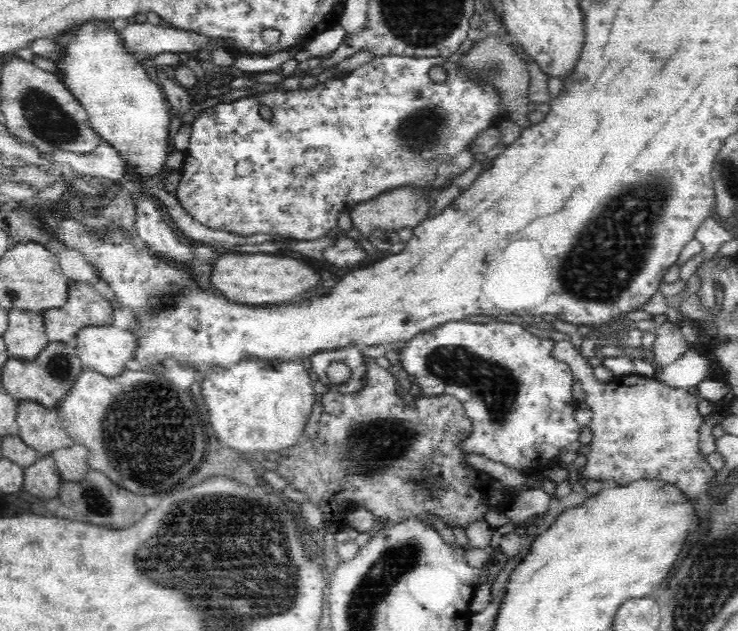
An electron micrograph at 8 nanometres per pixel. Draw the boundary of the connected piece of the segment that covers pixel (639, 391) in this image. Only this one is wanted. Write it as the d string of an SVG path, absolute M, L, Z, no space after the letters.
M570 341L556 342L553 349L554 359L565 362L570 367L575 381L580 381L584 387L585 402L592 410L589 428L593 434L590 453L587 456L582 474L584 480L600 480L604 487L627 485L635 480L656 479L675 484L676 488L699 506L707 505L709 499L709 484L715 479L717 471L712 469L705 457L700 454L700 426L704 424L704 415L698 411L698 394L691 394L686 389L669 388L656 379L642 375L617 376L608 383L602 383L594 377L593 368L588 360L576 350Z

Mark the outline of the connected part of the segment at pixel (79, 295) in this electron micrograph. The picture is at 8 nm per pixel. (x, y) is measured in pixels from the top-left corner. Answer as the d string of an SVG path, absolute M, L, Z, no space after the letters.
M69 282L68 300L64 307L41 314L50 343L73 343L78 332L86 327L109 327L113 324L112 303L106 300L89 282Z

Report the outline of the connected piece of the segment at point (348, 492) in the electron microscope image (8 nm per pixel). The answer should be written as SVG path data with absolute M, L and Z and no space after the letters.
M364 357L364 366L367 367L366 373L364 374L363 387L355 393L343 393L340 394L335 389L331 389L322 396L322 418L318 422L318 432L312 440L297 440L290 448L279 449L277 452L282 456L282 460L278 460L278 474L284 476L288 480L288 484L296 490L300 490L302 494L308 496L308 502L314 502L322 512L324 512L324 528L326 524L330 526L332 522L338 524L338 526L347 527L348 520L346 516L352 512L352 508L360 508L364 506L366 510L370 510L384 526L390 526L390 524L398 524L408 521L408 518L420 518L424 522L430 522L430 516L438 516L442 522L446 522L448 528L452 528L450 524L456 524L460 528L468 528L468 524L476 522L476 520L484 520L484 514L494 510L498 513L498 510L504 510L506 504L510 504L512 500L512 494L514 494L514 489L512 487L506 487L497 478L494 478L491 474L485 473L481 470L474 470L474 467L468 466L465 450L461 449L461 443L464 443L466 439L472 434L473 426L470 418L464 410L463 404L455 399L453 396L442 394L434 396L420 396L416 402L414 402L414 408L408 406L406 402L402 402L402 398L398 398L396 394L396 378L388 372L388 369L380 367L375 363L373 357Z

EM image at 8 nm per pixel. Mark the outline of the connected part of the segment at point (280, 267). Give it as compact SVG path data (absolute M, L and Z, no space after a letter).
M220 253L210 280L212 286L230 303L258 307L284 304L300 298L306 291L318 287L319 274L310 265L287 256L274 254Z

